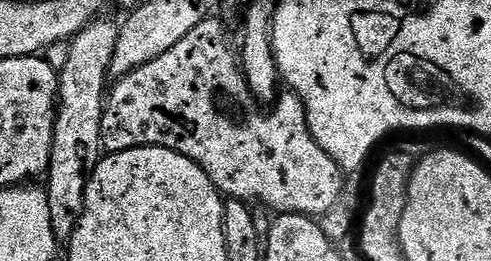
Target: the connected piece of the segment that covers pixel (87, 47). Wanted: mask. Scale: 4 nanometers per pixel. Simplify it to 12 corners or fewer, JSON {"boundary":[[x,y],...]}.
{"boundary":[[120,27],[67,43],[46,175],[50,228],[67,243],[100,163]]}

